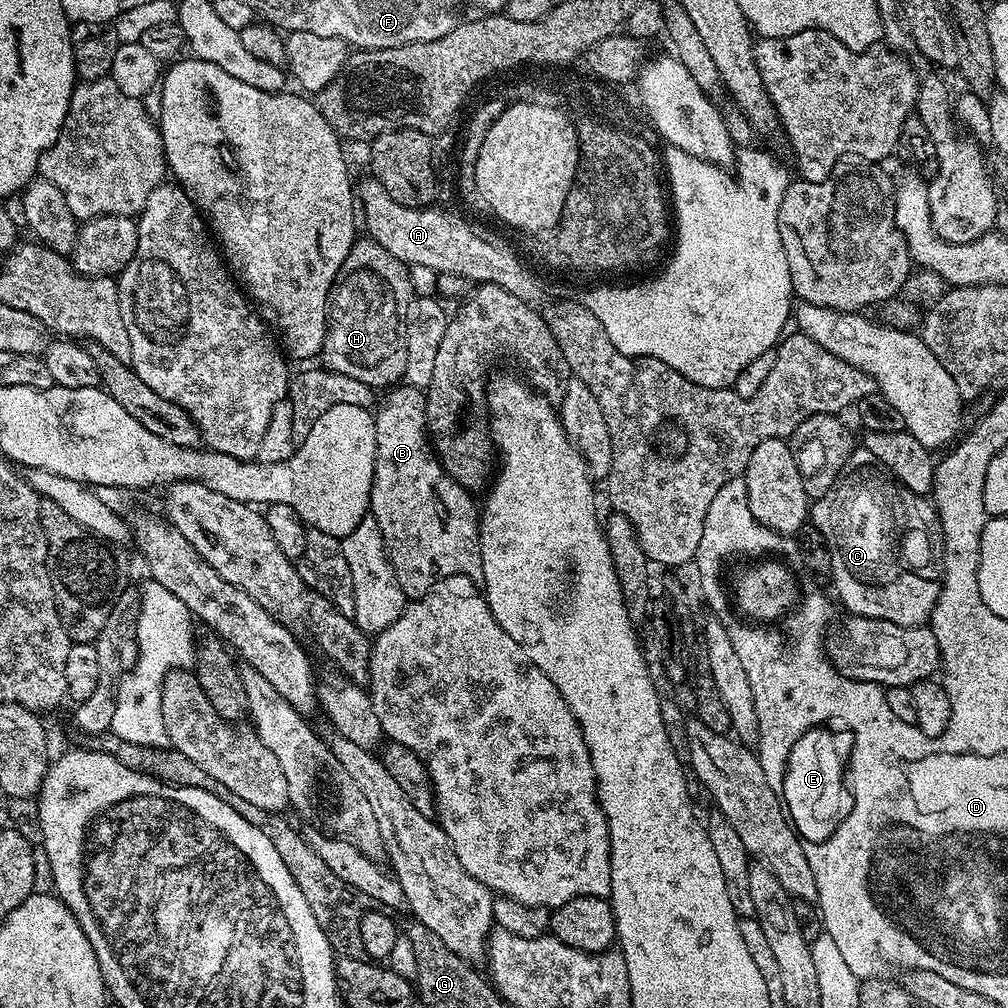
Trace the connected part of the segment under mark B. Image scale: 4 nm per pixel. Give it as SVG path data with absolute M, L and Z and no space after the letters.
M396 386L387 393L380 412L375 413L376 417L376 461L374 462L374 478L372 479L372 502L370 514L378 522L378 530L384 539L384 545L388 551L388 561L394 566L398 584L402 586L405 597L409 601L418 600L427 594L434 587L438 580L444 580L447 576L466 576L473 582L483 581L482 558L480 557L480 525L478 523L478 504L471 500L469 493L439 462L439 459L430 443L428 434L428 419L424 413L425 393L419 388L411 386Z

